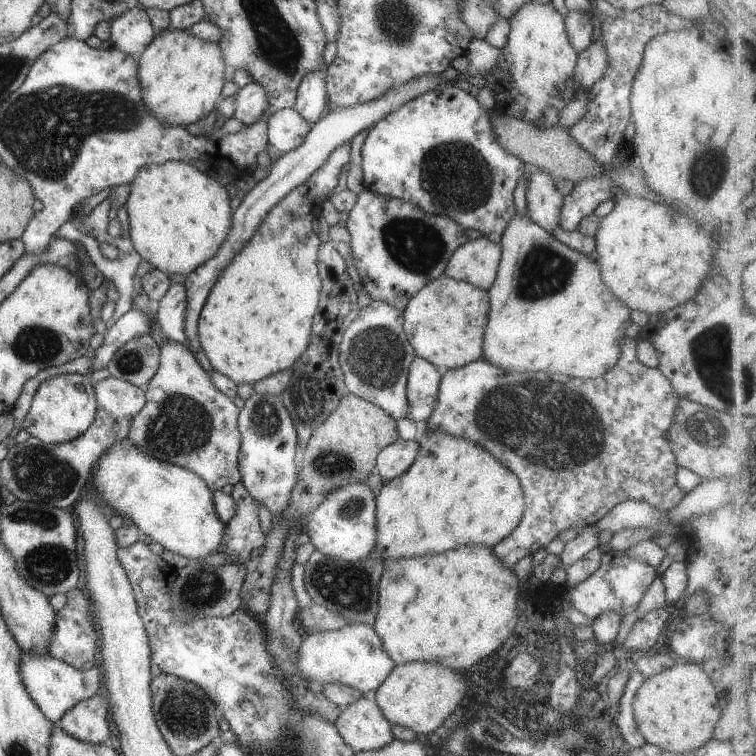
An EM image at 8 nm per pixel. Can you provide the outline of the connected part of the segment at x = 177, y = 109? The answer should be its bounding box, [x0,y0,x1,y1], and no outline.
[136,30,224,126]

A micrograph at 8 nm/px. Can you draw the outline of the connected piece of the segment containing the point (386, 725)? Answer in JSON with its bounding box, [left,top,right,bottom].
[333,696,394,753]

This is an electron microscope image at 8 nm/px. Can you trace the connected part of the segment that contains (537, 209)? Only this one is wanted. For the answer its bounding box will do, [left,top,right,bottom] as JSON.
[526,170,563,233]

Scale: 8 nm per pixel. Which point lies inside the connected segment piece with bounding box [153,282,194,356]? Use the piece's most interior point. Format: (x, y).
(169, 315)

